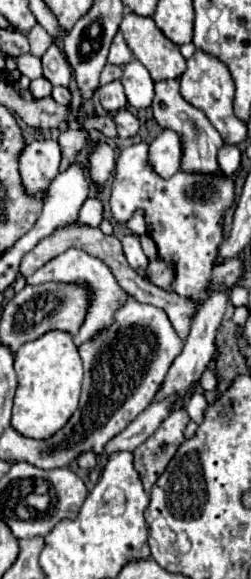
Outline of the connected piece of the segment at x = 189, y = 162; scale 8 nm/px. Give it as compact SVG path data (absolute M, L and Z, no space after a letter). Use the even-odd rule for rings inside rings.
M168 79L168 81L156 81L154 83L152 113L154 113L156 123L162 129L172 129L180 135L180 143L184 145L180 171L184 171L184 173L208 173L208 175L218 175L220 173L216 153L224 145L224 141L222 141L220 133L214 129L214 125L208 121L206 113L196 109L188 101L184 101L184 97L180 95L180 81L178 79Z

